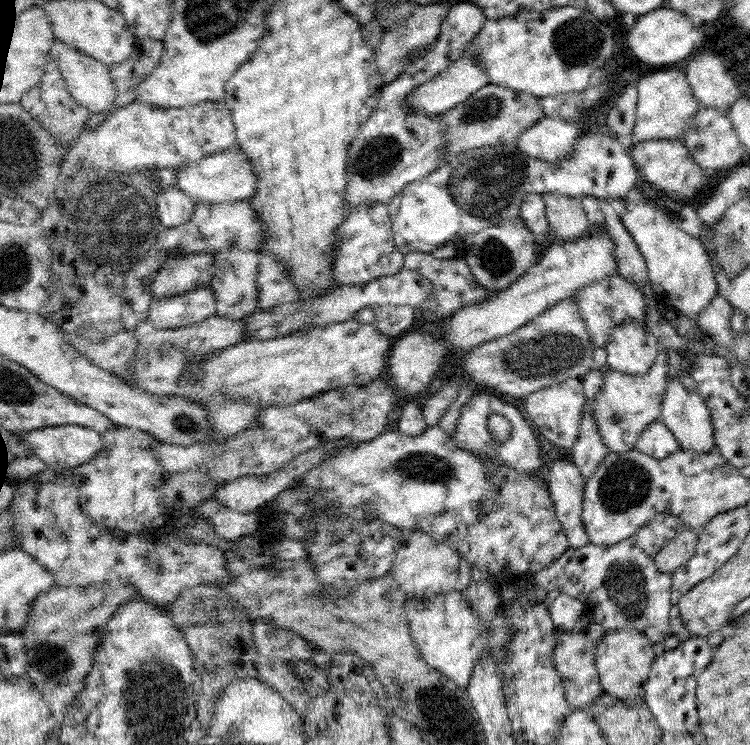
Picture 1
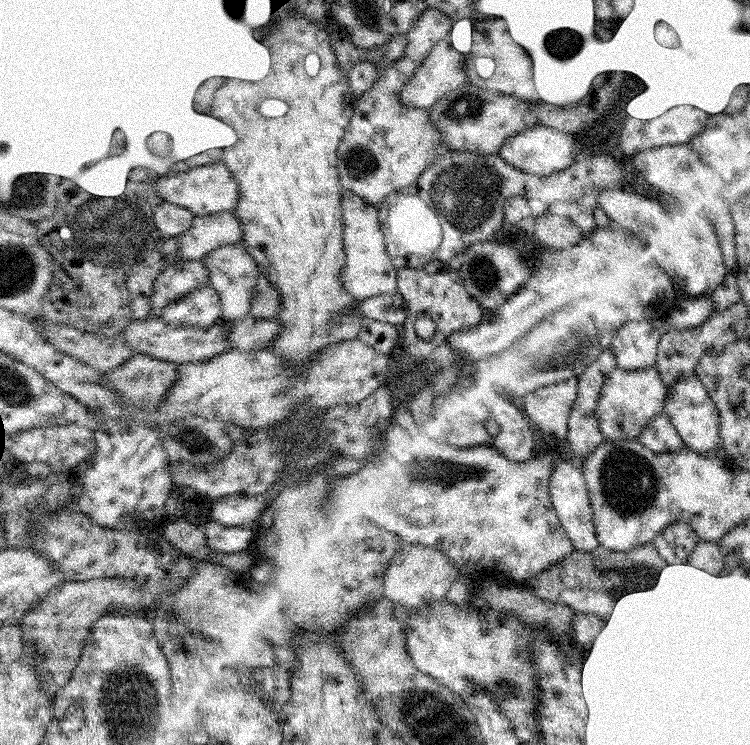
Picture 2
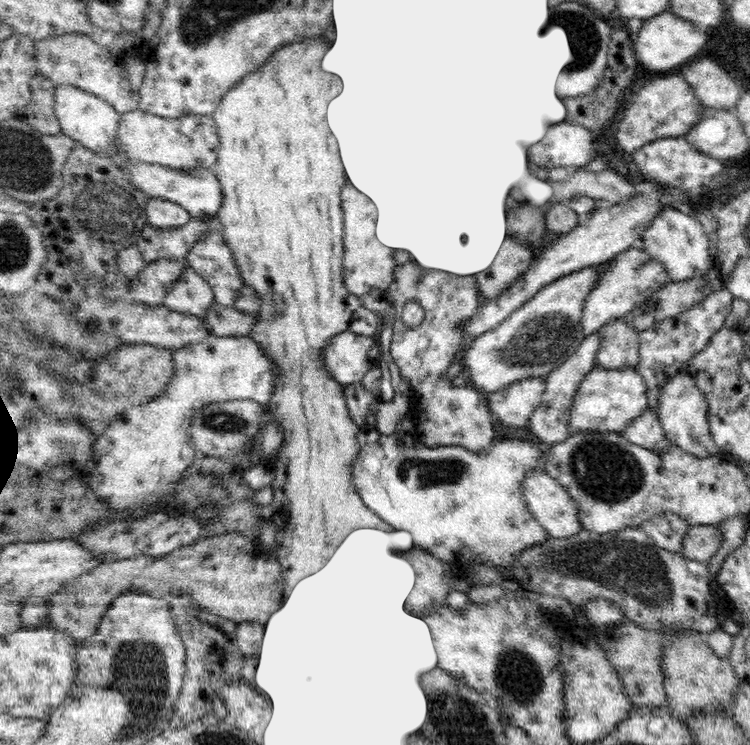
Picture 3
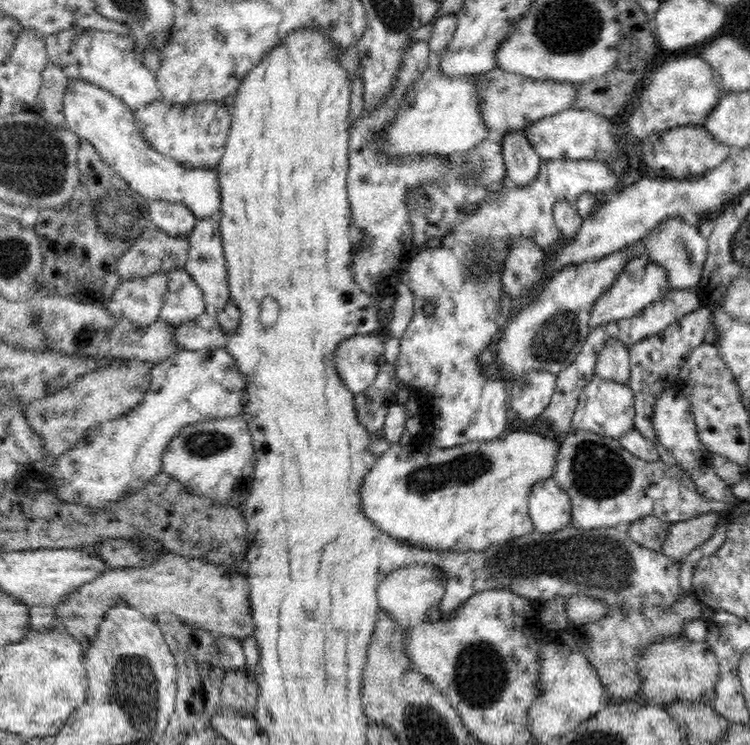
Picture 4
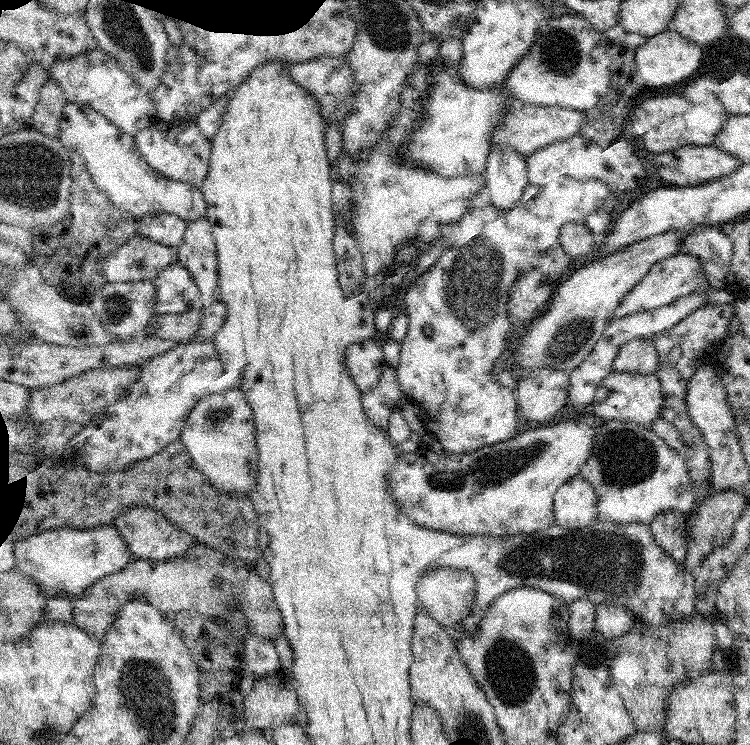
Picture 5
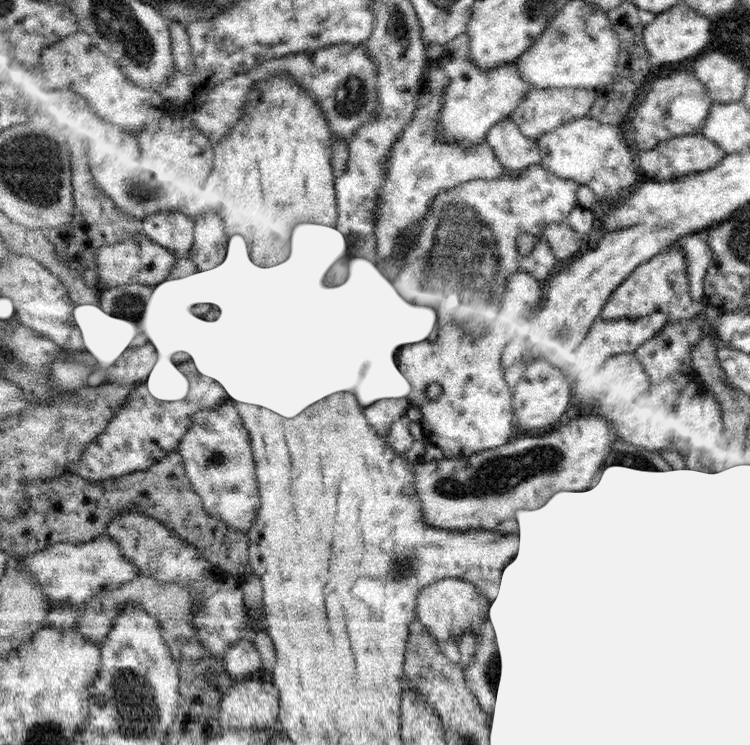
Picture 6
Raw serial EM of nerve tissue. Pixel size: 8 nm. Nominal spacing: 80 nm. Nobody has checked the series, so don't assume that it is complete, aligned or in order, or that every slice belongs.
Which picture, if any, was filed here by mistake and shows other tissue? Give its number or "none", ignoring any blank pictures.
none

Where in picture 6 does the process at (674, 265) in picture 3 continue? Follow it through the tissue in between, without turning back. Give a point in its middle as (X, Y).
(698, 256)

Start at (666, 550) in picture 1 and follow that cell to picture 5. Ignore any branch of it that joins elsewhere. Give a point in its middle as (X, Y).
(713, 524)

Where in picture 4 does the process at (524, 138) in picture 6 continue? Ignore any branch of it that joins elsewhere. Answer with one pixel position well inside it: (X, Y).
(523, 162)

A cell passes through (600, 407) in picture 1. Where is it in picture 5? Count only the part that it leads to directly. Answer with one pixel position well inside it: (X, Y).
(623, 396)

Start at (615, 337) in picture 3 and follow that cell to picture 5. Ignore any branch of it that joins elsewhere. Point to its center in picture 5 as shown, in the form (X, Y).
(636, 356)

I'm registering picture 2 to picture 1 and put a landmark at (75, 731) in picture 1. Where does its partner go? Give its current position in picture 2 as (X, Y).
(64, 724)

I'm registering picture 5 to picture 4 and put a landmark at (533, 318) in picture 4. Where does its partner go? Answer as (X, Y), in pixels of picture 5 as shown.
(536, 333)

